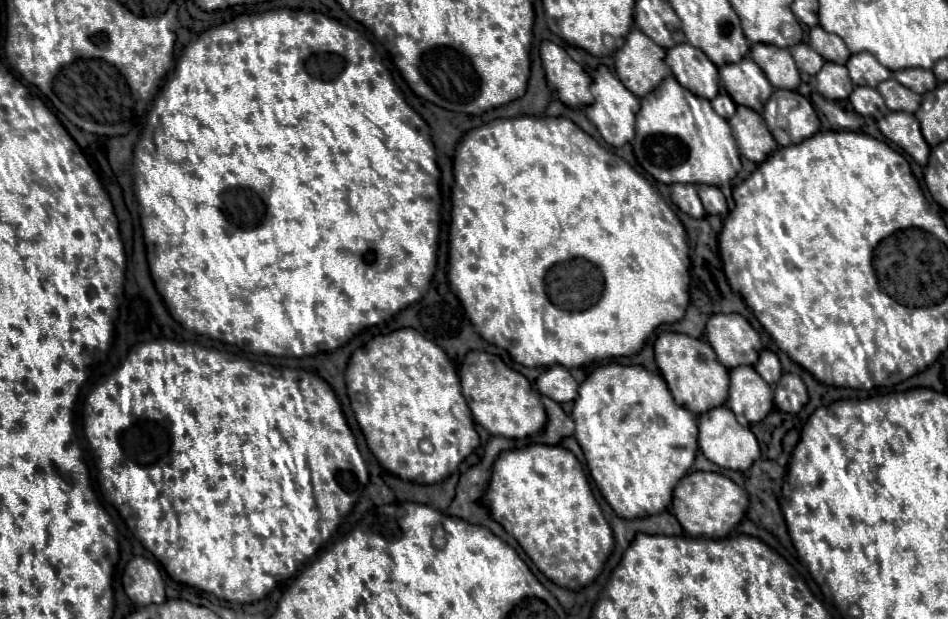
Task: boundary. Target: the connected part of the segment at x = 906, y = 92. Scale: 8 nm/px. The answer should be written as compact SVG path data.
M887 79L885 83L879 83L877 91L881 93L881 97L885 99L885 105L891 111L915 113L917 107L921 105L921 95L917 95L915 91L911 91L905 85L897 83L895 79Z

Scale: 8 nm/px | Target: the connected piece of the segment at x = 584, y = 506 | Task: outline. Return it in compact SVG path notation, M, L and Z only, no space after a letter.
M529 445L515 451L503 451L493 465L493 475L485 493L485 503L489 503L491 515L497 523L511 533L523 547L527 557L537 565L543 575L549 575L559 587L575 589L579 585L591 583L603 569L611 549L613 531L607 525L575 455L563 447L549 445Z

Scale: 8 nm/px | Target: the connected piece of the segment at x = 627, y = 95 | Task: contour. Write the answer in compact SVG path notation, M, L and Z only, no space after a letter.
M599 67L593 73L593 85L591 85L591 93L595 97L595 103L589 105L585 109L587 117L595 123L595 127L599 129L599 133L603 135L603 139L613 145L613 147L623 147L625 143L629 143L635 137L635 115L639 111L639 97L633 97L633 93L629 89L625 89L625 85L607 69L607 67Z

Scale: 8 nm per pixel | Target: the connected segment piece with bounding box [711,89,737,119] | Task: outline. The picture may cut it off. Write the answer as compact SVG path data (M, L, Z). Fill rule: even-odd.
M719 91L719 95L711 101L711 105L713 105L713 109L721 115L721 117L725 117L725 119L729 119L733 113L735 113L735 103L733 103L733 99L729 99L729 95L727 95L727 91Z

